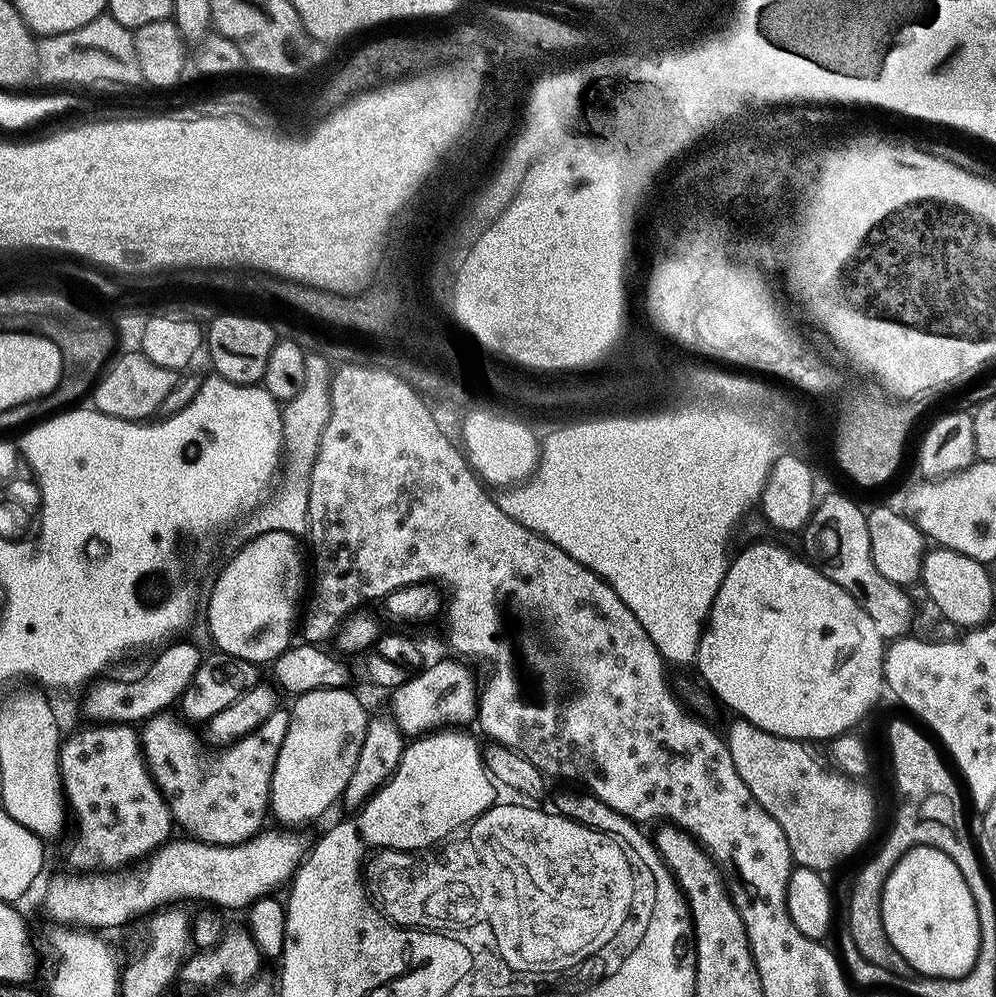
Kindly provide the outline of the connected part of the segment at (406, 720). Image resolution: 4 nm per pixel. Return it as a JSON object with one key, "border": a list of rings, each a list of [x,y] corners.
{"border":[[[456,658],[452,660],[440,660],[428,668],[423,667],[420,671],[413,673],[408,680],[400,687],[391,691],[389,713],[401,732],[408,738],[415,738],[419,735],[448,726],[462,726],[466,720],[477,717],[478,714],[478,680],[468,670],[463,661]]]}

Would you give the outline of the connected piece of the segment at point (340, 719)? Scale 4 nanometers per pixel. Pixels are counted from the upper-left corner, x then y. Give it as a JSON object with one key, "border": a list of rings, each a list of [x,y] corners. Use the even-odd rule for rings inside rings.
{"border":[[[347,687],[326,689],[312,689],[309,692],[297,695],[292,700],[292,708],[290,707],[290,715],[288,717],[288,729],[286,730],[286,738],[282,742],[282,746],[278,750],[278,758],[274,762],[274,774],[270,782],[270,794],[268,795],[268,808],[270,816],[277,820],[275,822],[280,826],[298,826],[294,824],[308,824],[311,820],[316,820],[332,803],[339,801],[342,796],[344,781],[350,778],[350,774],[354,770],[354,762],[358,758],[358,750],[362,746],[362,738],[364,737],[364,725],[366,723],[366,715],[364,716],[364,708],[360,705],[360,700],[352,692],[347,692]]]}

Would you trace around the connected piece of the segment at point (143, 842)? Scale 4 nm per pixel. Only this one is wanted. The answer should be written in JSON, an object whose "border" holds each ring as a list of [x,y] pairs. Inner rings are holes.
{"border":[[[131,724],[88,727],[92,728],[80,728],[69,736],[67,733],[60,745],[60,786],[64,789],[67,811],[80,827],[80,833],[68,844],[68,864],[72,867],[69,869],[77,873],[123,870],[149,856],[173,835],[172,811],[148,771],[137,729]]]}

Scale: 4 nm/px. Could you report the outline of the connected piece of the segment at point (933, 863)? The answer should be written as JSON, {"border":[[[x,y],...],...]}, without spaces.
{"border":[[[918,846],[910,849],[892,871],[884,883],[884,893],[880,899],[879,923],[884,924],[884,932],[892,943],[892,948],[913,968],[921,972],[924,978],[937,980],[956,980],[965,976],[978,958],[980,945],[980,927],[976,903],[962,878],[962,870],[942,850],[930,846]]]}

